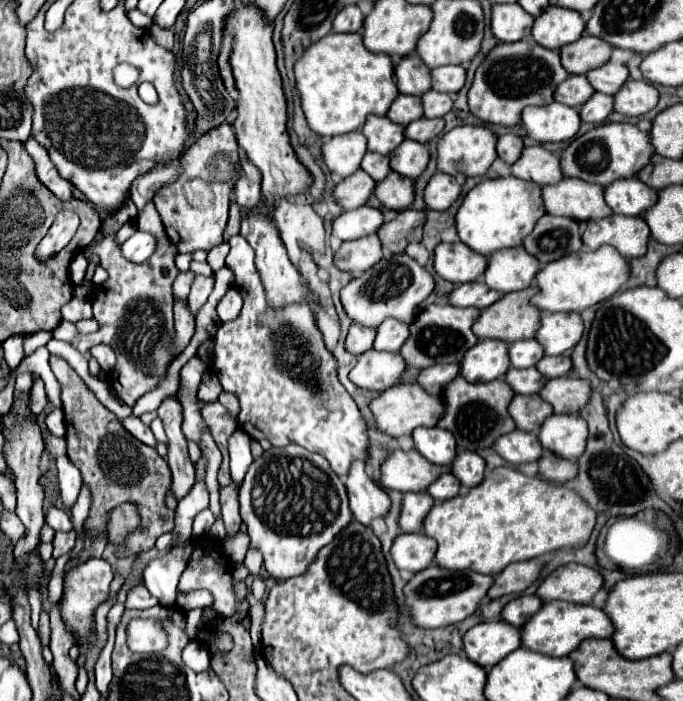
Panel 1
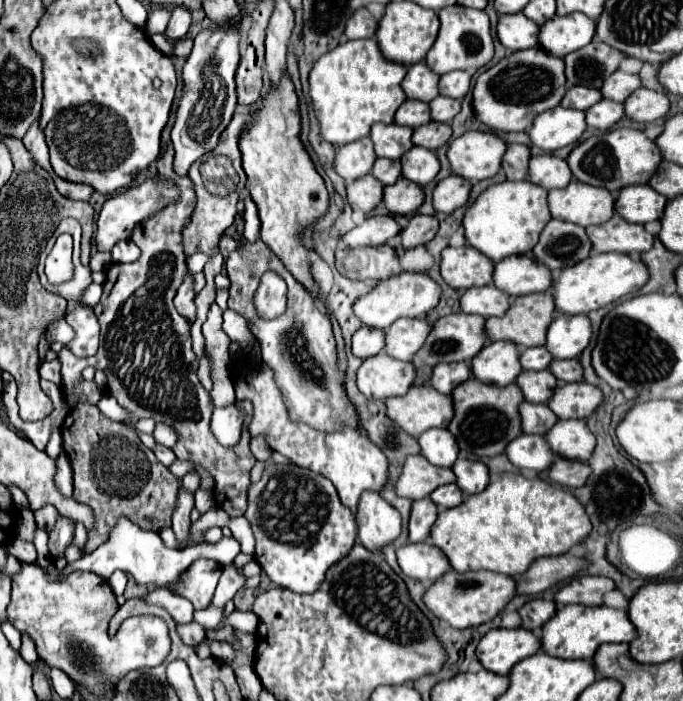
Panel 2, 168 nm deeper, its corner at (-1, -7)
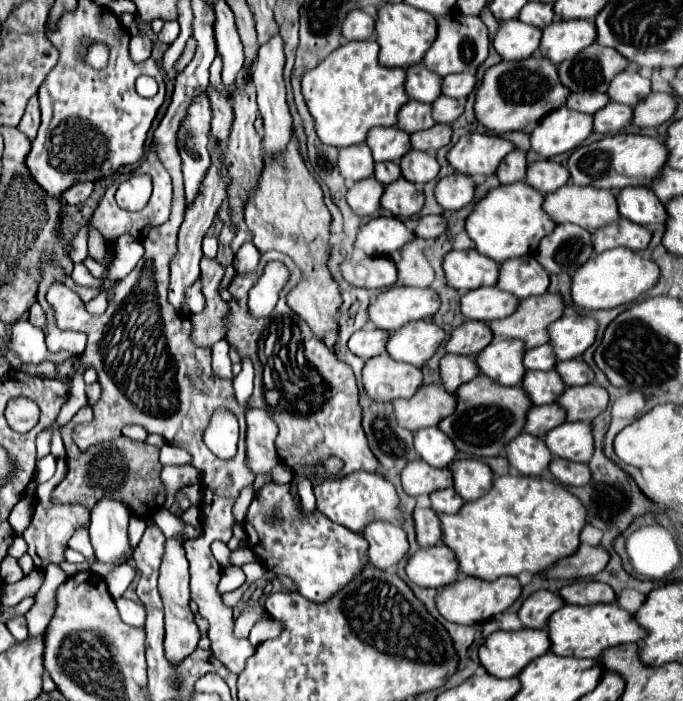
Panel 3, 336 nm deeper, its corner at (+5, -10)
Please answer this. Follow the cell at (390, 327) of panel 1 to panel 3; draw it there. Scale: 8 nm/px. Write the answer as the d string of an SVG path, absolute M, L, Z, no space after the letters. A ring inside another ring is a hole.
M416 320L404 324L402 328L390 334L386 352L398 362L408 362L420 368L426 364L426 360L432 358L432 354L436 352L444 338L446 332L438 328L434 322Z

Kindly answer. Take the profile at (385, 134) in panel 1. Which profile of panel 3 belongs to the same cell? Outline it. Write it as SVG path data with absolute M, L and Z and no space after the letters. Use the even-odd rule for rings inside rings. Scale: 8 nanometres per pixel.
M378 126L368 132L366 144L372 150L374 162L394 162L400 160L410 150L410 136L396 126L390 128Z

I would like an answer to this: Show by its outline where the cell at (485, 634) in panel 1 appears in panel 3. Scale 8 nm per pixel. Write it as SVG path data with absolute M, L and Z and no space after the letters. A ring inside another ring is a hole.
M522 628L516 632L492 632L480 646L480 664L496 678L518 676L520 670L534 658L550 650L546 630Z

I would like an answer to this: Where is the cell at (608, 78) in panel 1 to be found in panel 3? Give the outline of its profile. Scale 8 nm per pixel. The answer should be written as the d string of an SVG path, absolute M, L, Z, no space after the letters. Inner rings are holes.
M620 72L608 86L610 100L626 106L634 106L648 94L650 94L650 80L632 72Z

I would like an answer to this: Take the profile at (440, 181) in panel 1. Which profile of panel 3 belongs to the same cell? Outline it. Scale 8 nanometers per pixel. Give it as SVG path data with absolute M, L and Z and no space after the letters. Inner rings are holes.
M452 174L436 184L436 202L444 210L460 210L474 198L474 182L470 176Z

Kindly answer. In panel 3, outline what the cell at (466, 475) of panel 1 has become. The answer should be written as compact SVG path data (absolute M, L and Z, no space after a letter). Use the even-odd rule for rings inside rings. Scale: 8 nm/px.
M456 460L450 464L450 472L454 476L454 490L466 500L478 500L484 496L494 480L492 470L482 460Z

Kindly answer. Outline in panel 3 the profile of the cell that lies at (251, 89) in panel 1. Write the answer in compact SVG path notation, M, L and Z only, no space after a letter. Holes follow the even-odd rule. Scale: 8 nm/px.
M292 132L292 138L286 146L284 152L280 152L280 156L266 156L264 160L264 168L258 176L258 186L256 190L252 192L252 198L246 202L246 226L248 230L252 232L252 242L256 244L256 248L260 252L268 252L268 250L278 250L278 252L284 252L288 254L294 264L302 270L302 282L290 290L288 294L288 304L290 308L302 316L308 326L312 328L312 332L320 338L324 338L326 330L336 330L336 318L334 314L338 312L340 304L342 304L342 298L340 298L340 290L338 290L338 284L334 282L334 278L330 276L328 272L328 266L326 266L326 260L328 260L328 238L330 238L330 212L324 204L324 196L322 196L322 188L320 184L314 180L314 176L308 172L306 164L304 164L304 158L300 154L300 146L298 146L298 138L296 134Z

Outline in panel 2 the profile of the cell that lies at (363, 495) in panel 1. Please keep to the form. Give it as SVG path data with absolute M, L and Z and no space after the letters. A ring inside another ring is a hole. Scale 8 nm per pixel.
M364 493L360 497L360 505L356 509L358 523L358 541L370 549L382 549L394 543L400 533L400 513L388 505L380 493Z

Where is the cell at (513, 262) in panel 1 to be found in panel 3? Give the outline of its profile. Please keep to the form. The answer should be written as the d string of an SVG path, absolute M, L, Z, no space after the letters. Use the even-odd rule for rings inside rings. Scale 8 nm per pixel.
M528 256L520 260L502 262L496 286L522 300L536 294L544 294L548 290L548 284L550 284L548 272L536 262L536 258Z

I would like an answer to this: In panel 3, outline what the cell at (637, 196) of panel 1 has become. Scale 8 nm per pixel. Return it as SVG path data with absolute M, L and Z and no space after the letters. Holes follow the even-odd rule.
M624 188L616 196L620 216L636 224L664 224L666 208L650 188Z

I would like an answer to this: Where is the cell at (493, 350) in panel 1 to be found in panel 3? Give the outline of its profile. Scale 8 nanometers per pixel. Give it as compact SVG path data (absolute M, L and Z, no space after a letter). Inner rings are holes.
M494 340L478 356L476 364L484 376L502 386L518 386L526 368L522 364L524 342L520 340Z

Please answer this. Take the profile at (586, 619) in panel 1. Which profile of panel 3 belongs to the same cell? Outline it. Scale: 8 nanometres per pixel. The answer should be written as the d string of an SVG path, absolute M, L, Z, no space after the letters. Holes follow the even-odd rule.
M564 604L548 620L548 636L552 642L550 652L558 656L598 658L604 648L640 642L646 636L646 632L634 622L632 614L622 610L618 604L590 604L590 606Z

